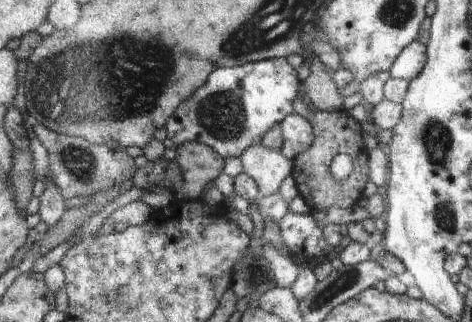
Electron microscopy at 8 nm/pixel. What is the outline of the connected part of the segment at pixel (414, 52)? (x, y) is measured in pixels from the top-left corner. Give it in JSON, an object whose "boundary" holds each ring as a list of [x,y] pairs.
{"boundary":[[[414,40],[404,47],[400,55],[396,57],[396,61],[390,66],[389,74],[392,78],[412,81],[419,77],[427,61],[428,47],[418,40]]]}

